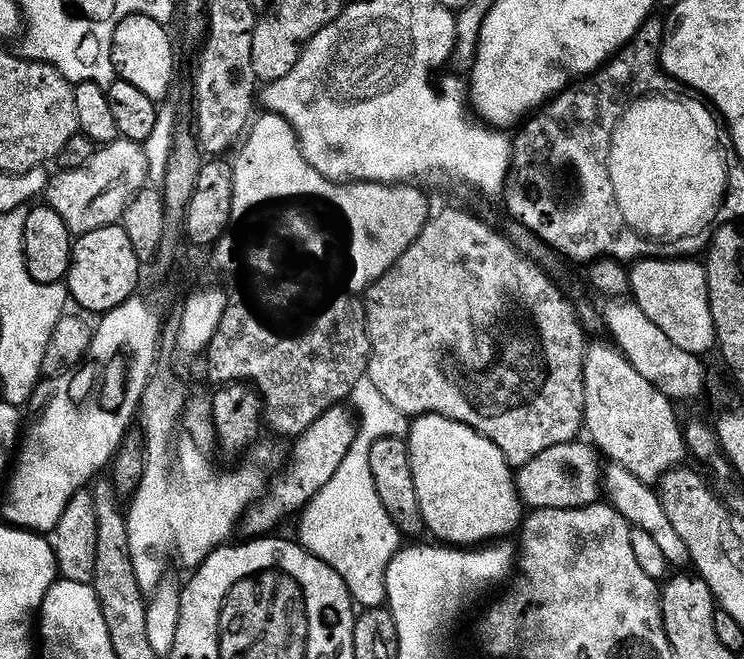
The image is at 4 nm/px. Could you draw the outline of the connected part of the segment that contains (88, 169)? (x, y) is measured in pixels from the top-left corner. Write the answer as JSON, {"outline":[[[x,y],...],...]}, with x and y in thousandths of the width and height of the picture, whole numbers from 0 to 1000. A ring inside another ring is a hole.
{"outline":[[[157,209],[133,220],[129,231],[121,234],[121,241],[110,246],[110,252],[99,258],[82,255],[71,259],[56,297],[69,316],[78,319],[93,352],[106,355],[116,349],[132,349],[132,343],[157,338],[164,319],[169,319],[172,302],[187,285],[195,284],[198,273],[192,217]]]}

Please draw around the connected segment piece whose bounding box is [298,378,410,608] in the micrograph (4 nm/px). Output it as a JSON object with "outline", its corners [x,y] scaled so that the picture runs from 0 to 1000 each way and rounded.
{"outline":[[[493,574],[483,577],[470,602],[470,618],[481,639],[478,663],[448,724],[402,774],[401,822],[433,853],[442,856],[465,883],[468,900],[480,918],[504,923],[517,915],[516,873],[527,842],[539,830],[540,809],[530,798],[497,719],[497,677],[508,665],[547,663],[550,633],[535,616],[513,604],[513,592]]]}

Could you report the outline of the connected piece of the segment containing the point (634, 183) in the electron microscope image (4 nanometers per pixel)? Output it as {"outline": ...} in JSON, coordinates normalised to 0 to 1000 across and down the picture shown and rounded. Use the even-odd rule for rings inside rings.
{"outline":[[[872,143],[851,150],[839,165],[832,181],[829,181],[821,206],[817,240],[819,264],[821,281],[825,285],[827,305],[831,307],[831,316],[836,322],[837,334],[844,340],[845,346],[876,364],[879,361],[887,364],[909,364],[938,355],[954,337],[958,338],[961,335],[962,319],[977,285],[977,247],[976,243],[972,243],[966,225],[968,206],[962,188],[964,178],[953,164],[953,159],[933,146],[926,146],[927,149],[901,149],[887,144]]]}

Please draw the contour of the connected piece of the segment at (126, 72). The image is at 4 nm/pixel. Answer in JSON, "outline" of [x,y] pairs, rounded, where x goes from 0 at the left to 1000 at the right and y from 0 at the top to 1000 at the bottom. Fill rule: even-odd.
{"outline":[[[181,18],[153,39],[153,58],[148,70],[148,88],[157,117],[175,124],[175,131],[191,137],[196,149],[211,155],[234,134],[231,114],[237,109],[237,85],[231,80],[231,61],[226,56],[226,47],[206,24]]]}

